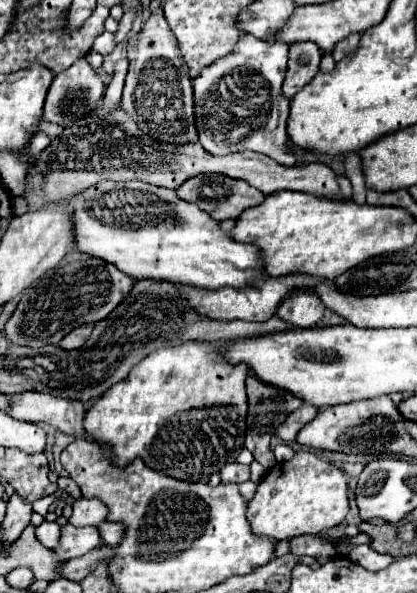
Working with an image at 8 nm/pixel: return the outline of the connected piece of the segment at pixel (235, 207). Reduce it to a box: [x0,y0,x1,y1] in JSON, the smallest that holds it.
[177,174,265,222]

